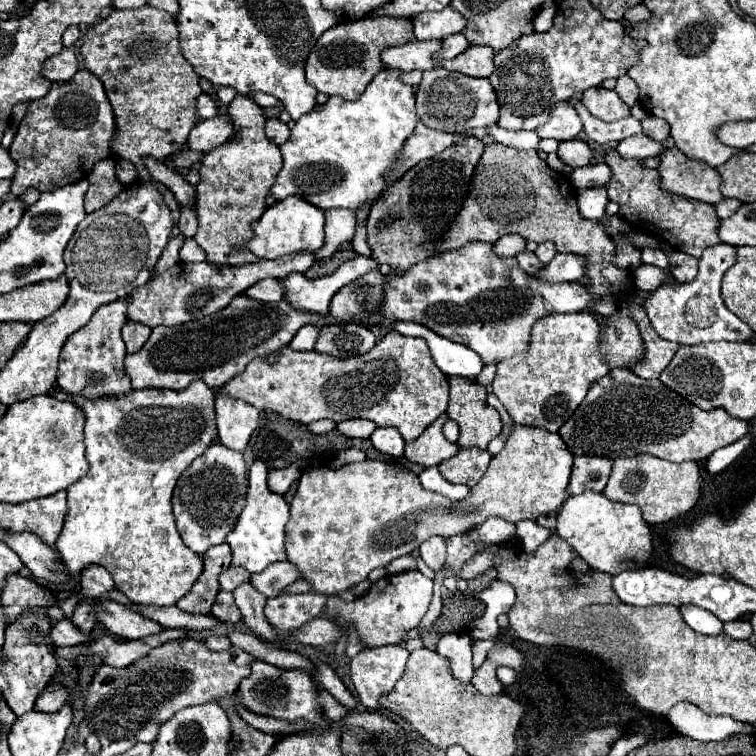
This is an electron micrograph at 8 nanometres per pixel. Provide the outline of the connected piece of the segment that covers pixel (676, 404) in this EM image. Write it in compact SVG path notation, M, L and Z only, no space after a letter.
M613 368L607 376L603 376L599 382L595 382L595 384L591 386L591 390L587 392L587 396L585 396L585 400L581 402L581 406L577 408L577 412L559 428L559 436L563 438L563 442L567 444L567 448L569 448L575 456L585 456L585 454L587 454L587 456L605 456L605 458L615 460L615 458L623 458L623 456L651 454L651 456L657 456L657 458L665 458L665 460L669 460L669 462L685 462L685 460L695 460L695 462L699 462L699 460L707 460L717 448L723 448L723 446L735 442L737 438L743 438L743 436L747 434L747 430L749 430L749 424L747 424L745 420L739 420L739 418L729 416L723 408L715 408L715 410L705 412L705 410L697 408L695 404L687 402L685 398L681 398L681 396L679 396L677 392L673 392L671 388L667 388L661 380L645 380L645 378L635 376L629 368Z

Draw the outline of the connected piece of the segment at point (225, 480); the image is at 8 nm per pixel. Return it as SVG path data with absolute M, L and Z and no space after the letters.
M221 442L211 444L205 454L195 458L191 466L183 470L173 490L173 514L183 542L193 552L203 556L211 546L225 542L225 536L231 532L245 506L247 484L243 454L221 446Z

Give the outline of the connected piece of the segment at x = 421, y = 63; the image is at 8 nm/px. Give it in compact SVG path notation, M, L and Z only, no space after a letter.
M409 40L401 46L389 46L381 52L381 62L385 68L401 70L401 72L411 72L411 70L431 70L437 66L433 62L433 54L441 48L439 40Z

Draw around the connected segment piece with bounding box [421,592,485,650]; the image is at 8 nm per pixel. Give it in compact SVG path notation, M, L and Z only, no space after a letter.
M453 592L451 596L443 598L443 612L435 620L435 624L423 630L421 634L423 646L429 650L435 650L437 640L443 634L449 634L449 632L467 634L471 628L471 622L483 616L483 610L485 610L485 604L475 596L469 596L465 592Z

